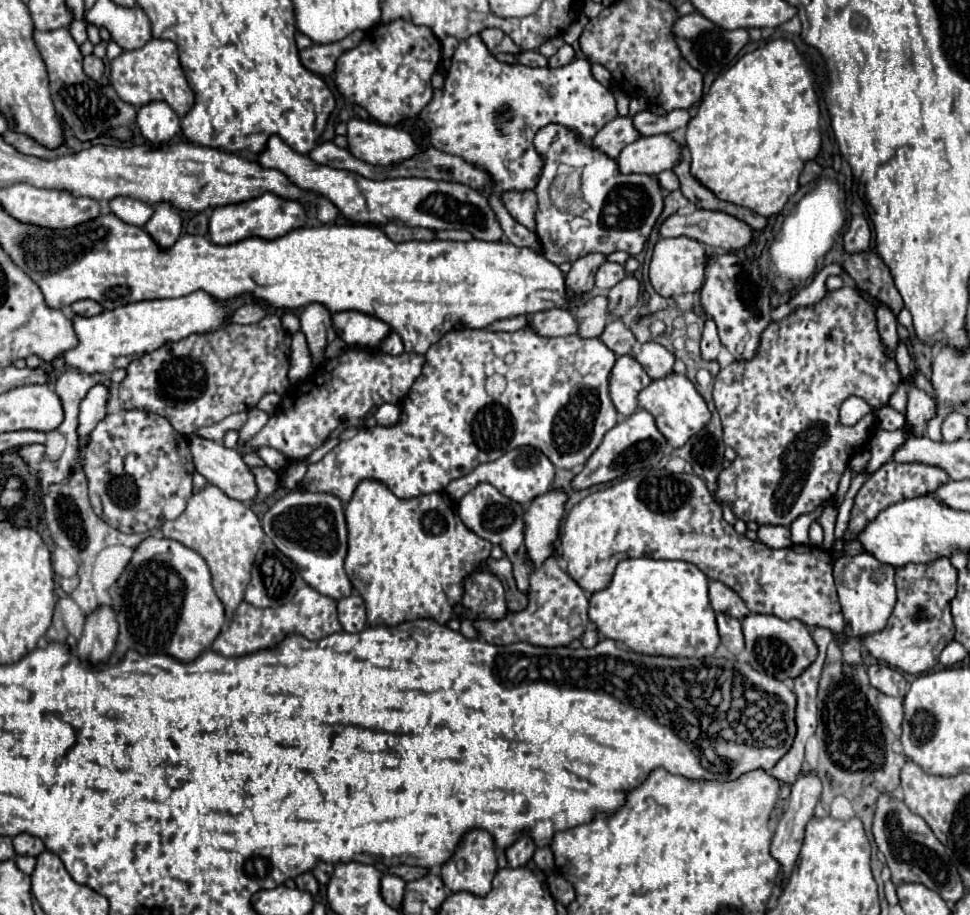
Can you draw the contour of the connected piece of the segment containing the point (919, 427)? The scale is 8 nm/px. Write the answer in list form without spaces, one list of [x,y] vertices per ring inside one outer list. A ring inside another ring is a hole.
[[[915,383],[909,387],[909,403],[907,403],[907,419],[909,429],[913,435],[921,435],[927,421],[933,417],[933,397],[921,389],[915,387]]]

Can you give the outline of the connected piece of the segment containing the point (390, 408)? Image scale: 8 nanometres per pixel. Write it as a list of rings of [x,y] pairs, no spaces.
[[[393,403],[381,405],[381,407],[377,409],[377,413],[375,413],[375,419],[377,419],[377,425],[381,425],[381,427],[389,427],[389,425],[397,423],[397,419],[399,419],[399,415],[397,415],[397,405],[393,405]]]

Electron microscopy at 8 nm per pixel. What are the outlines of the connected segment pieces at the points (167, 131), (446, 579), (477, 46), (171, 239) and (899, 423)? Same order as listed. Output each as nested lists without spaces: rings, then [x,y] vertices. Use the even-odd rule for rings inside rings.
[[[151,101],[137,109],[135,123],[145,139],[153,143],[167,143],[181,129],[181,119],[165,101]]]
[[[361,481],[359,487],[355,489],[353,499],[349,501],[349,505],[345,507],[345,517],[347,517],[347,527],[349,527],[349,551],[347,551],[347,559],[345,559],[345,571],[347,577],[353,585],[355,591],[359,591],[359,595],[365,599],[365,607],[367,607],[367,623],[369,625],[393,625],[393,623],[405,623],[409,619],[433,619],[441,625],[447,625],[449,619],[455,619],[453,613],[453,605],[461,601],[463,595],[463,581],[465,575],[473,573],[475,567],[489,557],[491,553],[491,543],[487,539],[481,539],[479,535],[475,535],[473,531],[469,531],[463,521],[457,515],[457,507],[455,501],[449,499],[445,493],[429,493],[429,495],[421,495],[417,499],[399,499],[395,497],[383,483],[377,481]]]
[[[471,35],[459,43],[443,87],[433,91],[431,103],[418,117],[429,127],[437,149],[459,155],[467,163],[483,169],[491,177],[491,191],[501,195],[505,191],[527,191],[537,185],[541,175],[541,157],[533,149],[533,135],[545,127],[545,123],[565,123],[565,127],[577,127],[585,139],[593,139],[605,123],[617,117],[617,107],[613,93],[591,75],[591,63],[587,59],[573,59],[569,65],[559,69],[533,69],[521,63],[507,65],[499,63],[489,55],[489,51],[485,51],[485,43],[481,43],[479,35]]]
[[[159,203],[143,229],[161,249],[169,249],[181,237],[181,217],[169,203]]]
[[[883,407],[881,411],[877,411],[877,417],[879,417],[879,429],[887,429],[887,431],[907,429],[905,415],[901,415],[899,411],[895,411],[891,407]]]

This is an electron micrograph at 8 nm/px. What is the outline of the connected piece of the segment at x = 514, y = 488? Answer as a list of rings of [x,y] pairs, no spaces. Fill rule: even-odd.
[[[521,447],[521,449],[513,449],[513,451],[505,453],[505,455],[501,455],[495,461],[487,461],[487,463],[477,465],[471,473],[451,481],[445,491],[455,501],[459,501],[477,483],[493,483],[493,487],[497,487],[497,491],[501,491],[505,497],[509,497],[509,499],[513,499],[517,503],[527,503],[527,501],[547,493],[551,489],[551,485],[553,485],[553,477],[555,477],[555,467],[553,467],[553,463],[549,461],[547,455],[543,455],[539,449],[533,449],[533,447]]]

